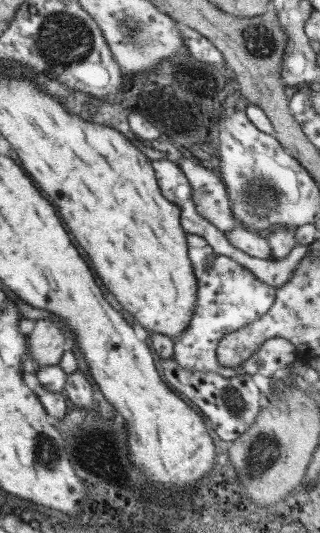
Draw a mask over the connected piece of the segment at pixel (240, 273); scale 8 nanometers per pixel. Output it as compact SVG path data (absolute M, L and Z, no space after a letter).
M187 235L187 247L189 247L189 259L193 263L193 275L197 279L197 303L195 303L195 311L189 321L189 327L185 329L185 335L181 335L181 339L177 339L177 343L173 343L173 359L177 361L177 365L185 371L217 373L217 377L221 375L225 379L231 379L237 375L253 377L255 373L259 373L263 377L273 377L275 373L283 371L289 363L293 363L297 347L293 343L289 343L287 339L273 337L263 343L263 349L259 349L253 355L253 359L249 359L245 363L245 367L239 367L237 371L221 367L221 363L217 361L215 349L221 343L223 335L233 333L233 331L257 321L261 315L265 315L275 301L275 289L271 285L265 285L263 281L259 281L249 269L241 267L231 257L215 253L213 247L209 247L209 243L205 239L201 239L199 235Z

